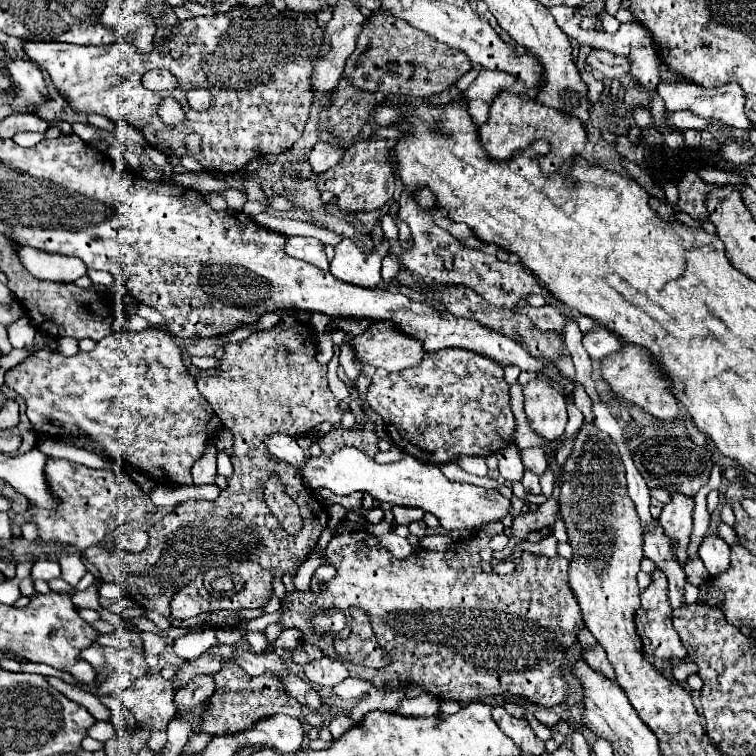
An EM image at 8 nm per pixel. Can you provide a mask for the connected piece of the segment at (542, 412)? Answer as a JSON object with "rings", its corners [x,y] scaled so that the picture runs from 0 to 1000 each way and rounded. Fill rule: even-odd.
{"rings":[[[708,500],[692,511],[692,521],[702,569],[716,574],[721,582],[739,582],[750,563],[747,524],[718,500]]]}

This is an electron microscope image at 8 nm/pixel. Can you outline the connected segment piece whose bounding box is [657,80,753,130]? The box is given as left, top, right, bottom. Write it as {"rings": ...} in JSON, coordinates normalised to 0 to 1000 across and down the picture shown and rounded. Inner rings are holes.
{"rings":[[[872,108],[869,114],[869,124],[880,132],[882,148],[896,148],[896,146],[911,146],[925,156],[933,159],[948,159],[956,167],[970,167],[970,169],[993,169],[996,164],[991,164],[991,156],[983,148],[983,138],[985,138],[985,127],[980,114],[975,111],[959,111],[951,116],[927,116],[922,111],[914,108]]]}

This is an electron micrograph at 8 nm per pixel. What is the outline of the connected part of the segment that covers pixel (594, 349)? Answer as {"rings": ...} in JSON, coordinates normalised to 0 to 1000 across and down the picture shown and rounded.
{"rings":[[[790,429],[779,442],[771,442],[771,460],[782,476],[798,476],[813,463],[821,463],[821,452],[800,431]]]}

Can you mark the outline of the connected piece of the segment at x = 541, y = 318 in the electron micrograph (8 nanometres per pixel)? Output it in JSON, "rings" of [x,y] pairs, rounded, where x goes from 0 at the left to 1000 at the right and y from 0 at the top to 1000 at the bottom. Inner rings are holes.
{"rings":[[[726,402],[716,405],[716,407],[694,405],[694,407],[684,407],[684,413],[697,415],[713,437],[734,437],[734,439],[739,439],[739,442],[745,439],[747,421],[745,421],[742,410],[734,407],[734,405],[726,405]]]}

